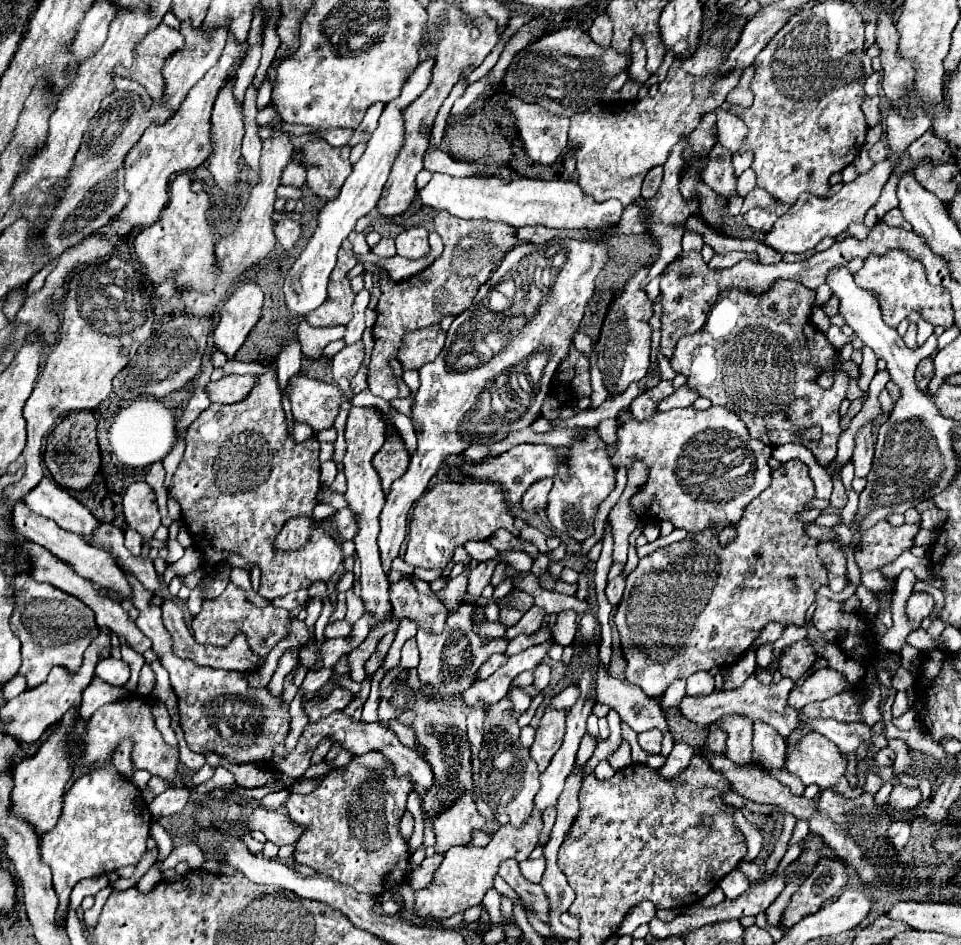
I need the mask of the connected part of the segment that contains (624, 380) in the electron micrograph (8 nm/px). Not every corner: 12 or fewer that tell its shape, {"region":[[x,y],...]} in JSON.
{"region":[[641,268],[597,340],[609,398],[645,378],[653,302]]}

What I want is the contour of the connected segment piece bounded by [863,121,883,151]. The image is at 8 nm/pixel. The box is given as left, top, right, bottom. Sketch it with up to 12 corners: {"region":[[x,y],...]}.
{"region":[[881,121],[868,130],[863,148],[869,151],[880,140]]}

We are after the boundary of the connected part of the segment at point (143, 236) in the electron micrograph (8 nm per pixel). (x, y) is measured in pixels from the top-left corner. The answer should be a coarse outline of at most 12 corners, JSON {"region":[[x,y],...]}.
{"region":[[187,174],[133,240],[153,284],[205,294],[221,270],[209,194]]}

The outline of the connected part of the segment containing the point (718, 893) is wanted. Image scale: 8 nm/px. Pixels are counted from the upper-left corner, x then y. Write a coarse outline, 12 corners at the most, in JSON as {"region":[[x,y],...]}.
{"region":[[719,886],[713,888],[701,904],[711,908],[725,900],[725,895]]}

